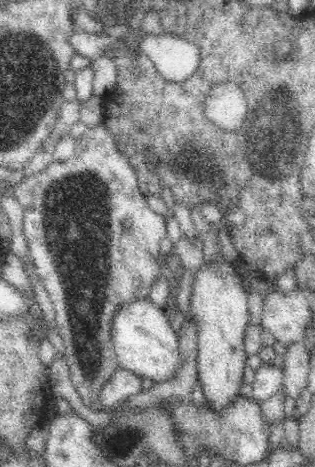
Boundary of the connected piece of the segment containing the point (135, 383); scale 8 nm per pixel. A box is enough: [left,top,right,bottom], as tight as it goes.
[100,368,143,409]

